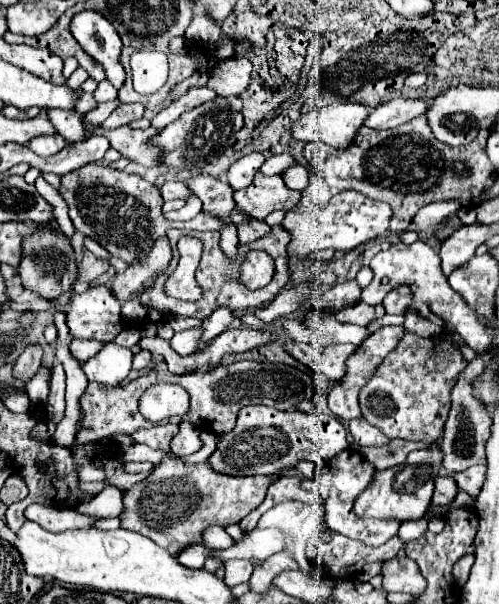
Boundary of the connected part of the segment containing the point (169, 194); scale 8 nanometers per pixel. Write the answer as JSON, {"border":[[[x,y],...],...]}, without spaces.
{"border":[[[166,181],[160,187],[160,193],[162,193],[164,201],[168,201],[168,199],[180,199],[180,197],[182,199],[190,197],[190,191],[188,191],[188,187],[182,181]]]}

